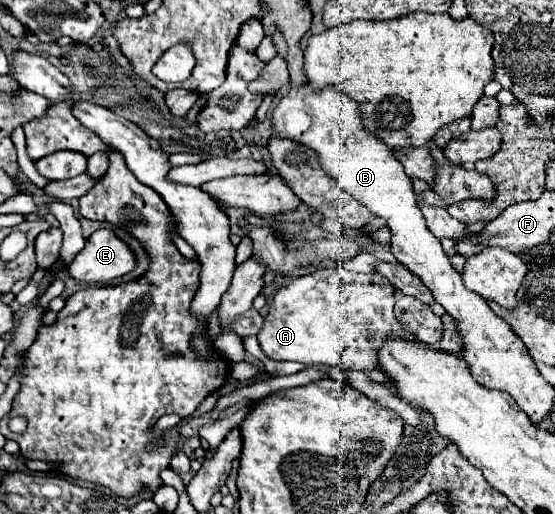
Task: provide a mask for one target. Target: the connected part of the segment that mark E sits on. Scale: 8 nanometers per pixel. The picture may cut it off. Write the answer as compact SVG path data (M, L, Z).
M97 229L67 267L69 275L85 283L101 283L123 277L135 269L135 255L129 245L109 229Z

